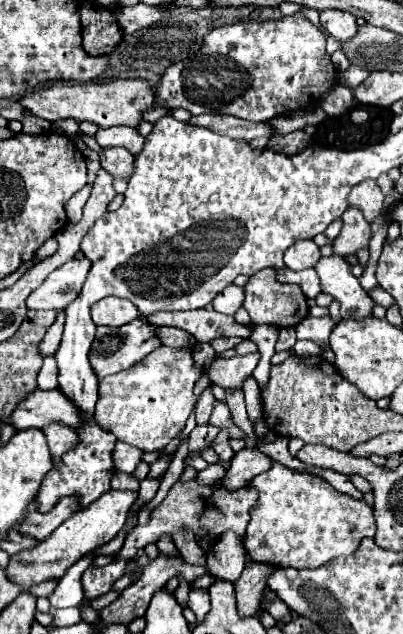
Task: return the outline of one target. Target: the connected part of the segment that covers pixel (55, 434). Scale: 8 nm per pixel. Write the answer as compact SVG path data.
M50 423L46 425L44 429L44 435L46 435L46 441L48 441L48 447L52 451L54 457L60 457L64 455L64 451L72 449L76 445L76 433L72 427L68 425L62 425L62 423Z

